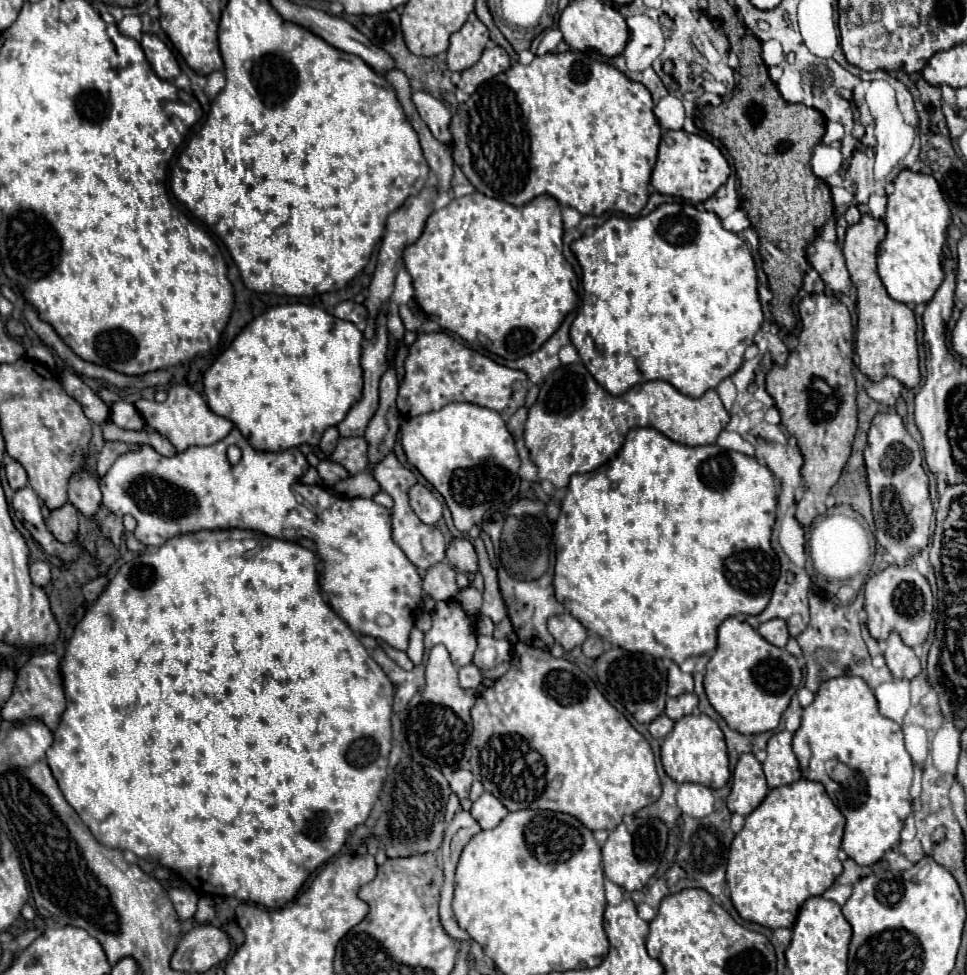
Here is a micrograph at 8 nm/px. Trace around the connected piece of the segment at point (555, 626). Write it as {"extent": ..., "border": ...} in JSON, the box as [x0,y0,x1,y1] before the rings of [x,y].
{"extent":[548,613,588,651],"border":[[[570,613],[552,617],[548,621],[548,629],[554,635],[556,643],[560,643],[566,651],[570,651],[576,645],[582,645],[584,639],[588,637],[586,627],[582,627],[582,623],[578,623],[578,619],[574,619]]]}

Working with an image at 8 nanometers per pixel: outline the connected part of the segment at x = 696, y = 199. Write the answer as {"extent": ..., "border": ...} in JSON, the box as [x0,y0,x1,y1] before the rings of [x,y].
{"extent":[652,131,730,203],"border":[[[664,131],[658,151],[658,161],[652,171],[652,185],[662,195],[676,195],[690,203],[702,203],[726,183],[730,165],[722,151],[708,139],[686,131]]]}

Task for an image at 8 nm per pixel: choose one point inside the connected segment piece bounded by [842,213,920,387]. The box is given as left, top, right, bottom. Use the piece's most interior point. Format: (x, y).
(886, 345)

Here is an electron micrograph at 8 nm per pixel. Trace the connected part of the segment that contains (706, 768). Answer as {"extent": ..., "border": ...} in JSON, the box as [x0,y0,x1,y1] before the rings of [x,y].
{"extent":[662,715,730,789],"border":[[[686,715],[676,721],[674,729],[662,741],[662,765],[670,779],[676,783],[702,783],[710,789],[720,789],[730,779],[728,769],[728,753],[724,733],[720,731],[718,723],[708,715]]]}

